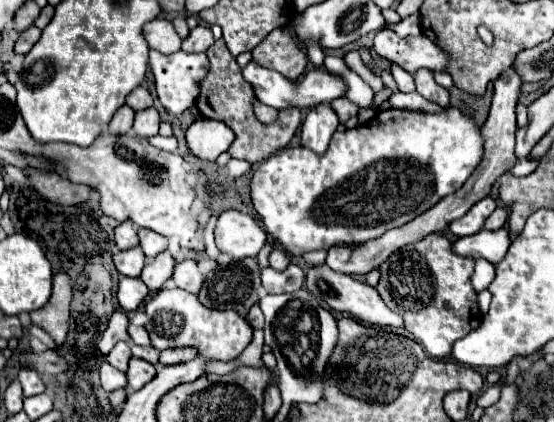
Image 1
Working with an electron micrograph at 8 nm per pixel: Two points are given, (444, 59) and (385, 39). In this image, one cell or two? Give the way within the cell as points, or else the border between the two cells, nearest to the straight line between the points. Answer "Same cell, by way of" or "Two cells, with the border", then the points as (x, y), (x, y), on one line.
Same cell, by way of (396, 58)

